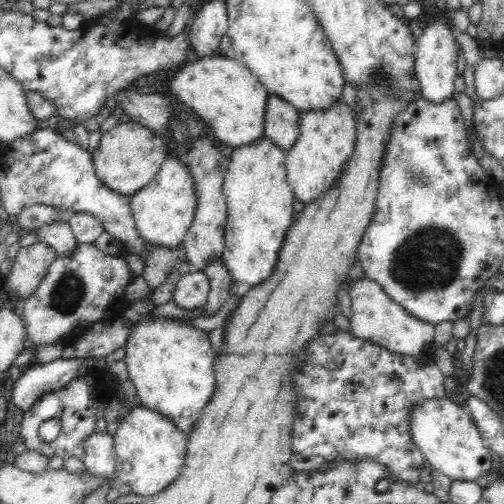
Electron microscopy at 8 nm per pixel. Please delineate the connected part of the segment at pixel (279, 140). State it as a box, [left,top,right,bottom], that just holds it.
[264,94,298,152]

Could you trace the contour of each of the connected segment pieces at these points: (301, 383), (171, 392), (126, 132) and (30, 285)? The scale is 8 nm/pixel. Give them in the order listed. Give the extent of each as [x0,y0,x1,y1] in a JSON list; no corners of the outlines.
[[291,330,449,488],[123,317,214,435],[93,121,168,197],[4,241,56,303]]

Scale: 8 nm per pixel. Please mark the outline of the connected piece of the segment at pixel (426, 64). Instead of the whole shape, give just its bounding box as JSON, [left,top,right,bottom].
[414,17,458,104]

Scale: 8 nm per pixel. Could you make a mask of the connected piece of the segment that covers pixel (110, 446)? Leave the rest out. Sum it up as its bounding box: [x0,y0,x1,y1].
[84,433,116,479]

